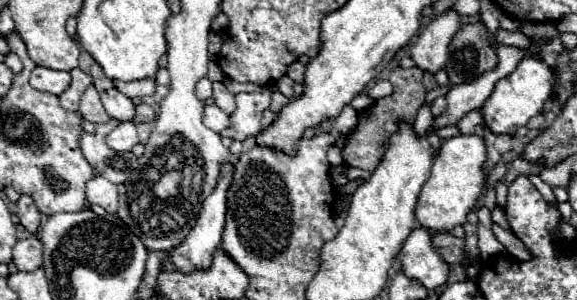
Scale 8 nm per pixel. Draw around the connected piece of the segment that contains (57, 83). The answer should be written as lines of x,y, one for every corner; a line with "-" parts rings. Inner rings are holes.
37,65
31,73
29,83
37,91
47,91
47,93
53,93
53,95
61,95
69,87
71,75
67,71
53,71
53,69

